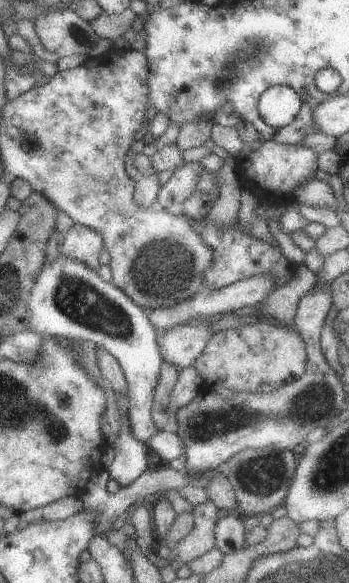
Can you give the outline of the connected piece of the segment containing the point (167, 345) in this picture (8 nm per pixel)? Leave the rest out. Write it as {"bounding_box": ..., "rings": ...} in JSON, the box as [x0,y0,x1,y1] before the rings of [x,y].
{"bounding_box":[159,321,213,371],"rings":[[[199,321],[197,324],[177,325],[159,336],[162,357],[165,362],[178,371],[191,366],[205,350],[213,336],[211,322]]]}

